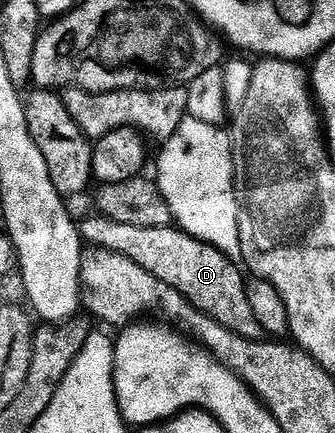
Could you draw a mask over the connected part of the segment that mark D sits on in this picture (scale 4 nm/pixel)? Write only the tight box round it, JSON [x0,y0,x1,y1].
[78,215,265,341]

